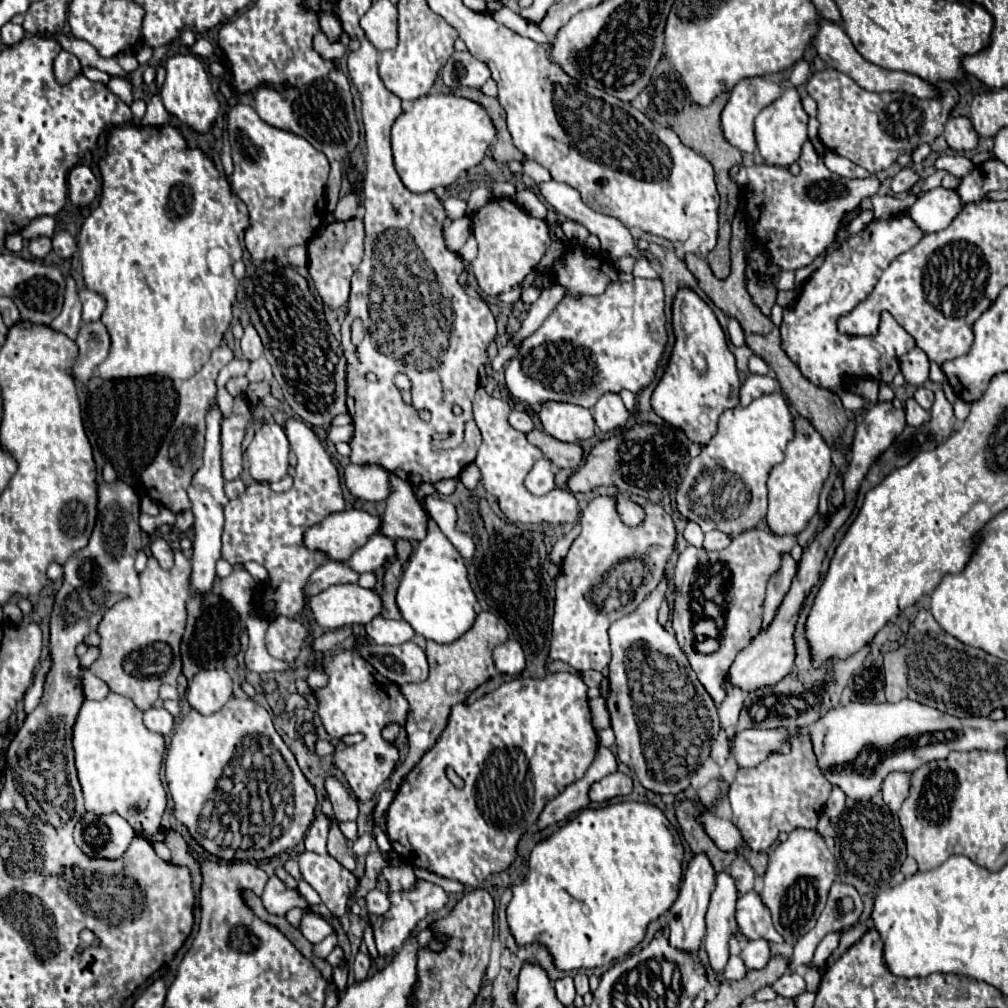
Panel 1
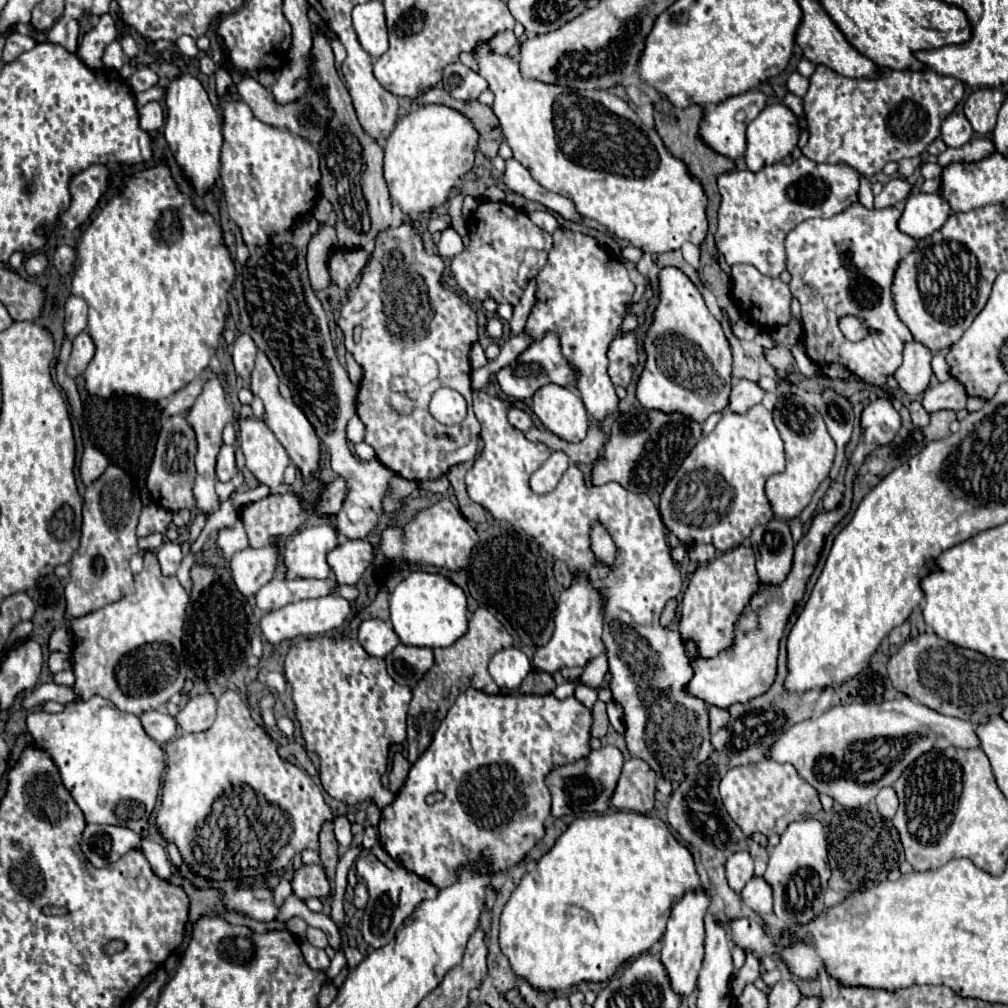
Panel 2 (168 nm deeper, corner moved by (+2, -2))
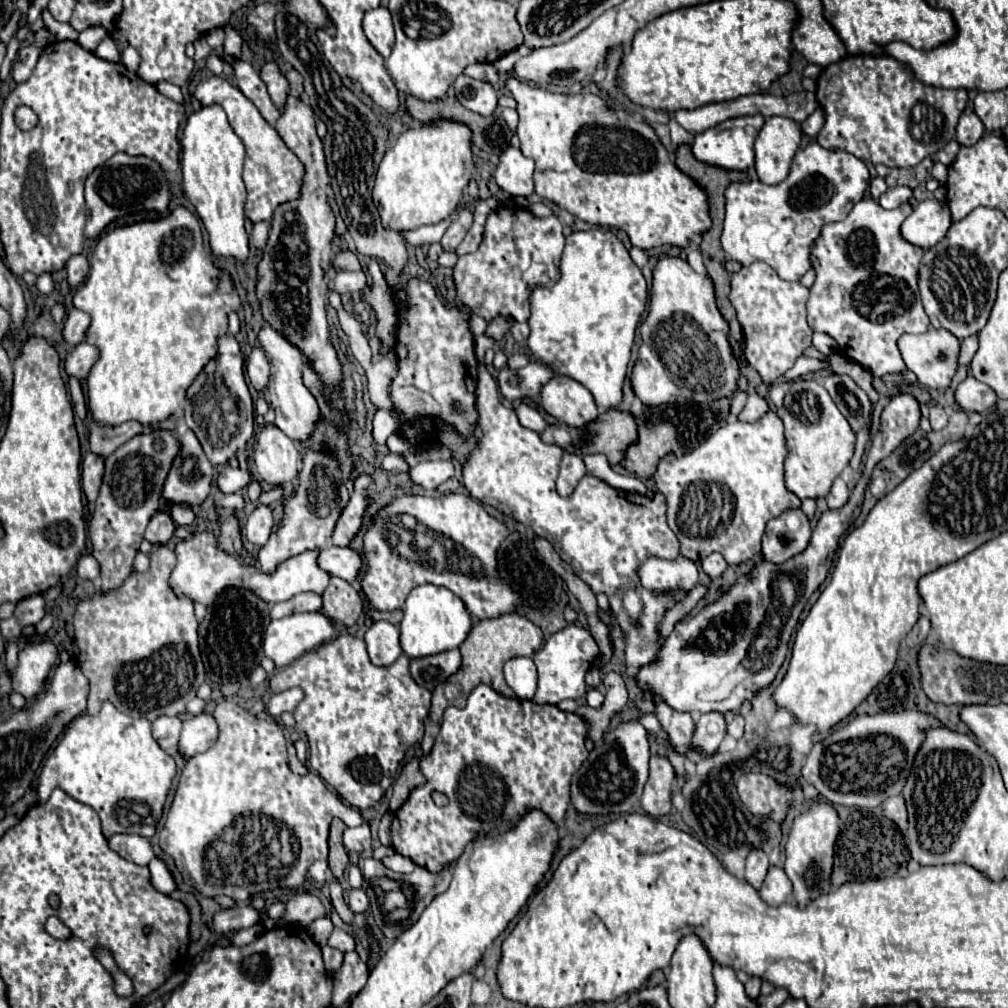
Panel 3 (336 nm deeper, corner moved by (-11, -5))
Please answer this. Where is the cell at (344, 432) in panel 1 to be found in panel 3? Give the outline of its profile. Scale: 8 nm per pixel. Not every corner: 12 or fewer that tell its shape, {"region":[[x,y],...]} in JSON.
{"region":[[376,410],[372,418],[372,438],[386,444],[394,432],[390,410]]}

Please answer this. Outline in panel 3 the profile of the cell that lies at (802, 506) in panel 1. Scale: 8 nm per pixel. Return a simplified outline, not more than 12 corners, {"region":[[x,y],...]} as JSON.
{"region":[[826,388],[784,398],[786,488],[824,498],[856,436]]}

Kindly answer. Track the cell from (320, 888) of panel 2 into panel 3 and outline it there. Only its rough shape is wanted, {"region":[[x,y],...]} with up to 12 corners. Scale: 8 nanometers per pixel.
{"region":[[300,892],[288,900],[284,922],[308,926],[326,914],[318,896]]}

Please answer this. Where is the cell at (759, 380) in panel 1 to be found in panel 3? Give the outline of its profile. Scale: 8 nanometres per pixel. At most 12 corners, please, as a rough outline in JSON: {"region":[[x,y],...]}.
{"region":[[748,390],[746,406],[738,418],[760,420],[768,402],[756,390]]}

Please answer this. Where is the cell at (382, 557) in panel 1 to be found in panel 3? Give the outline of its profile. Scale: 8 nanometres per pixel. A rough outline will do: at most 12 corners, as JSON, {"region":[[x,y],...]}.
{"region":[[322,546],[320,568],[350,584],[362,560],[350,546]]}

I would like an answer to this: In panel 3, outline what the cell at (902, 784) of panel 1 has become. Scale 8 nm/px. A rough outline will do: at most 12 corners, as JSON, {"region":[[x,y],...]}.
{"region":[[902,796],[884,800],[884,816],[904,832],[908,826]]}

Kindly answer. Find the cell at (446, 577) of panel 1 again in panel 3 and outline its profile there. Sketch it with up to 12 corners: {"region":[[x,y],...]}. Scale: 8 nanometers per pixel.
{"region":[[420,584],[400,624],[410,658],[454,650],[472,630],[452,590]]}

